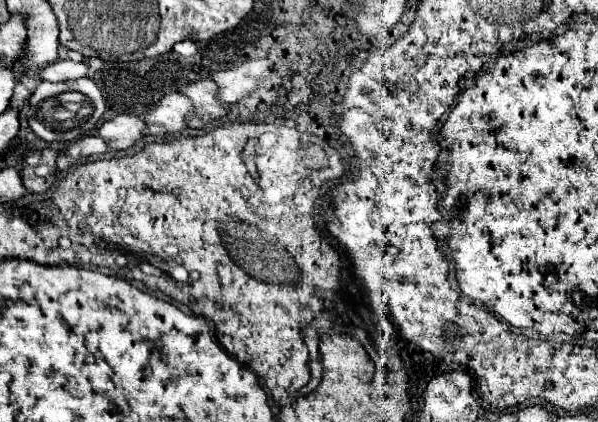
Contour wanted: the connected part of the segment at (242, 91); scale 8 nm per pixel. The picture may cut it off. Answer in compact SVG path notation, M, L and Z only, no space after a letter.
M249 60L241 66L215 72L211 78L215 80L215 84L219 84L219 98L225 100L225 104L235 104L251 90L255 90L259 78L267 68L271 68L267 60Z

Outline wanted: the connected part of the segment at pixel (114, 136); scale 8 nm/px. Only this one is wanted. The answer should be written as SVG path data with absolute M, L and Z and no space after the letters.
M121 114L103 122L95 134L101 136L111 150L127 150L143 136L143 128L145 122L141 118Z

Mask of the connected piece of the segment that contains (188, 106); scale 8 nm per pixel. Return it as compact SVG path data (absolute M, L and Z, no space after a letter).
M173 92L163 96L151 110L147 110L145 114L145 134L155 136L155 134L171 134L171 132L181 132L187 128L185 124L185 116L193 112L193 104L191 100L187 100L187 96Z

